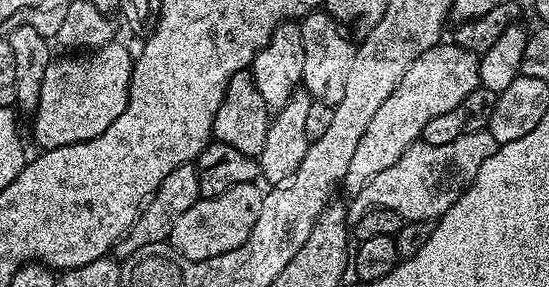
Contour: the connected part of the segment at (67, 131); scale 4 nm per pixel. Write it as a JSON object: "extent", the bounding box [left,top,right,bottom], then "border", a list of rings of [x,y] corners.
{"extent":[32,39,134,149],"border":[[[115,39],[106,45],[100,45],[93,51],[83,52],[81,55],[62,55],[66,57],[52,60],[44,73],[44,83],[41,84],[38,109],[32,114],[34,120],[34,137],[39,141],[42,149],[55,149],[65,145],[75,145],[81,141],[96,139],[124,111],[130,98],[130,80],[134,70],[134,57]]]}

